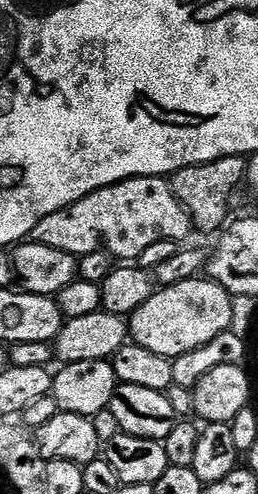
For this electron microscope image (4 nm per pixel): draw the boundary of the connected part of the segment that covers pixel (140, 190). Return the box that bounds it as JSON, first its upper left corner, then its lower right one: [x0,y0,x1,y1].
[31,175,193,261]

